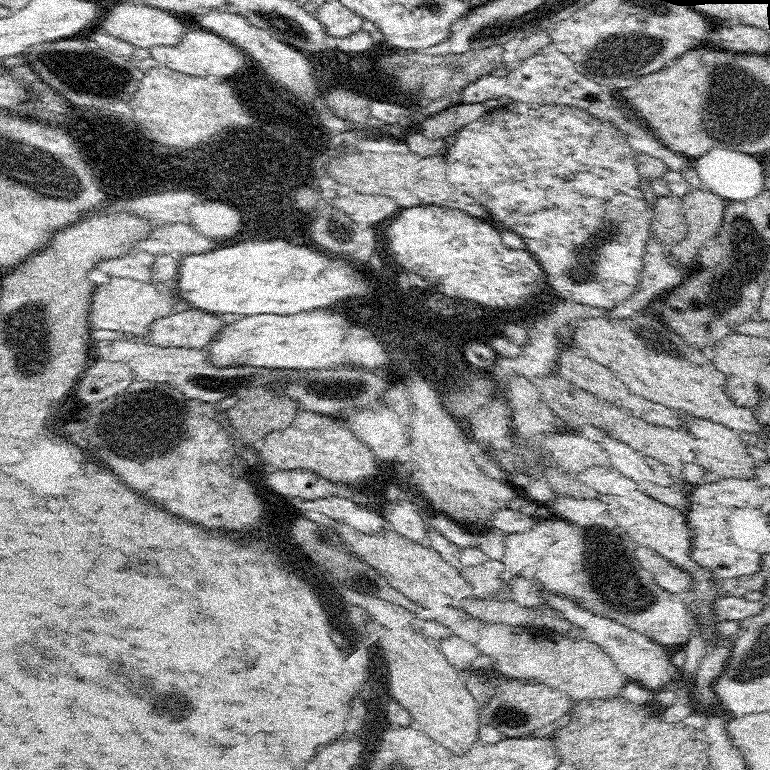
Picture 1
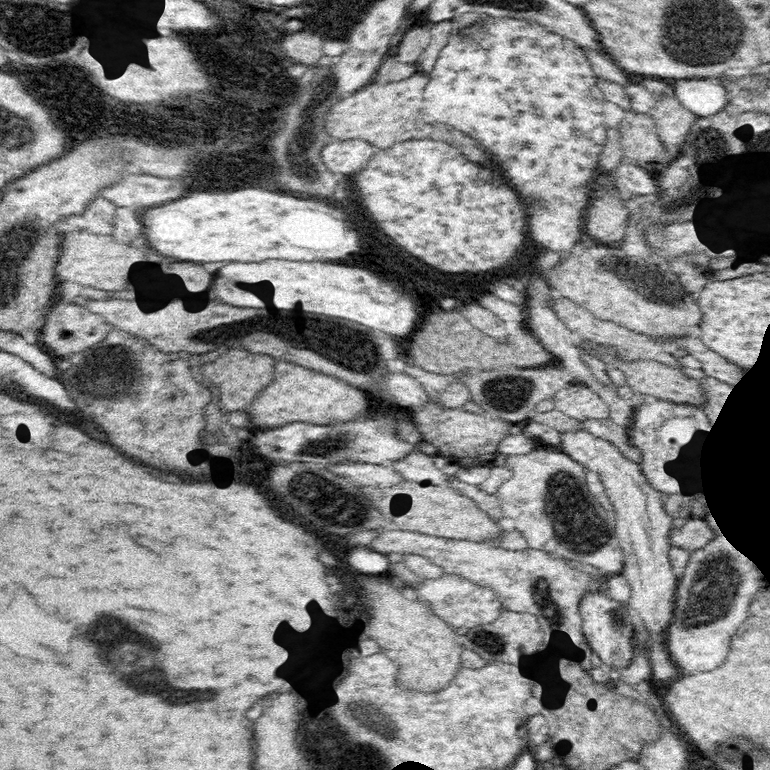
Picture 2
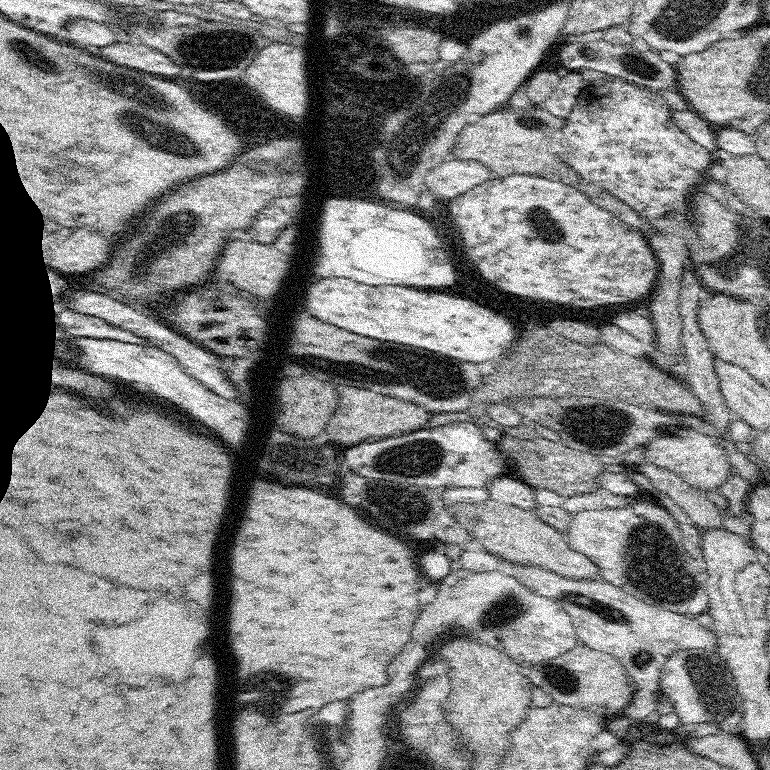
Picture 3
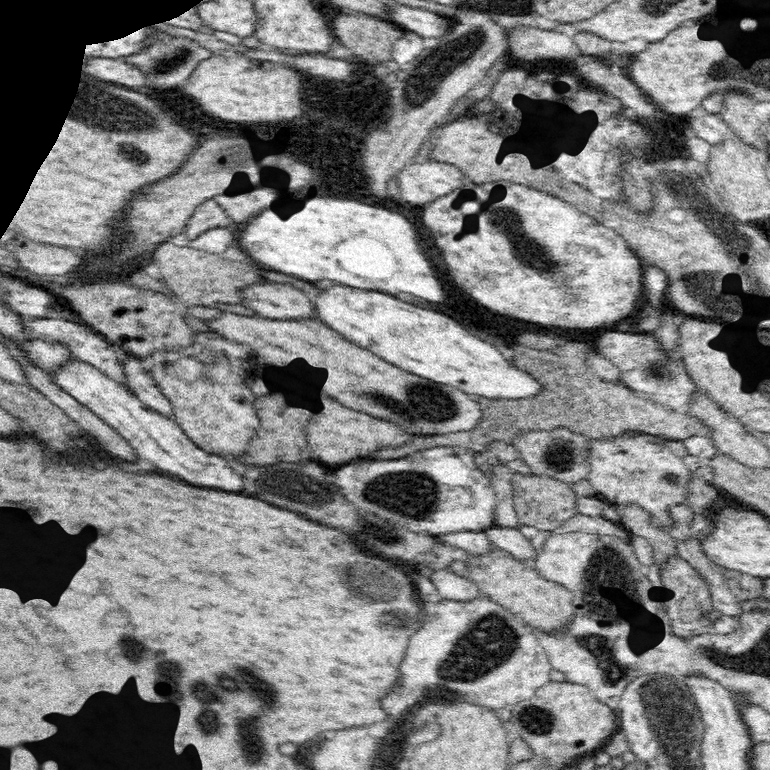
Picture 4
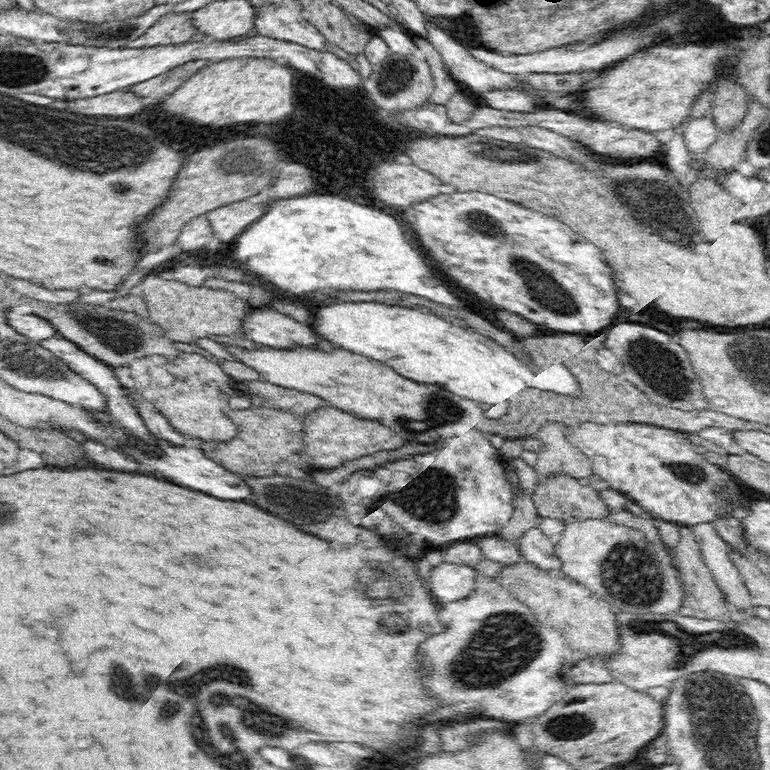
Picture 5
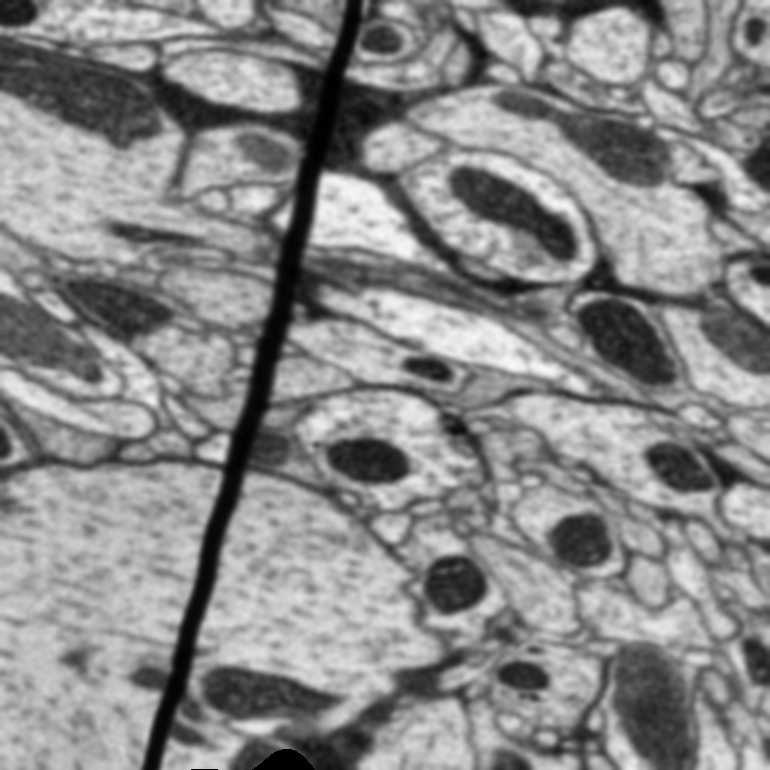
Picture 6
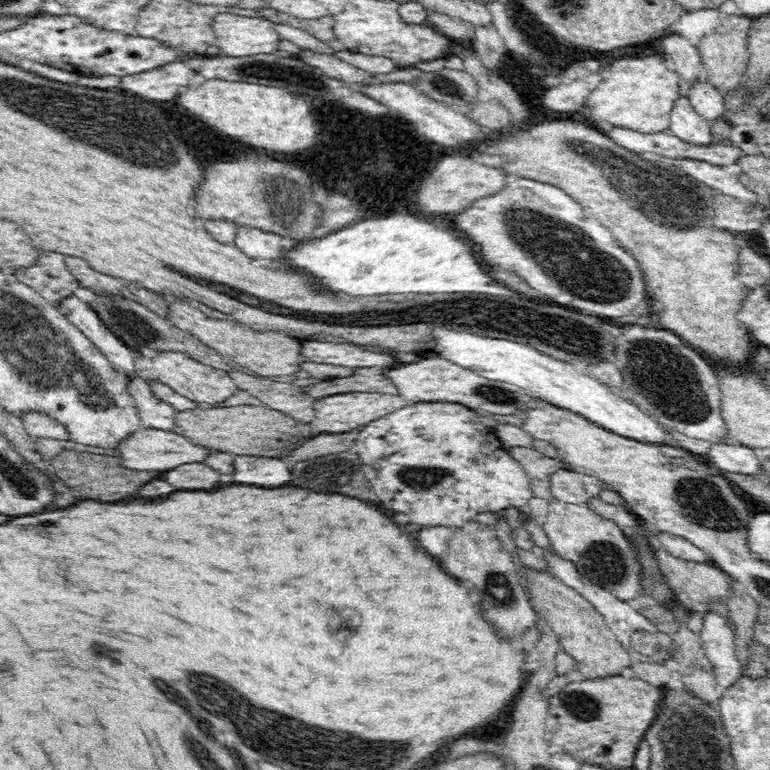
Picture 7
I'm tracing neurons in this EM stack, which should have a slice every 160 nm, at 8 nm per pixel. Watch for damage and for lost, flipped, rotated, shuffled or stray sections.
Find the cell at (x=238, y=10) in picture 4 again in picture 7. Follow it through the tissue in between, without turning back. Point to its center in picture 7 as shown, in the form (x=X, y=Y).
(x=239, y=36)

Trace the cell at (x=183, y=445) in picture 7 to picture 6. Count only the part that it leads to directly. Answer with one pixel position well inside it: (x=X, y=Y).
(x=127, y=422)

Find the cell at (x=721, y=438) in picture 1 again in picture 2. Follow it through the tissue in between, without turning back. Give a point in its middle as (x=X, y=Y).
(x=652, y=377)

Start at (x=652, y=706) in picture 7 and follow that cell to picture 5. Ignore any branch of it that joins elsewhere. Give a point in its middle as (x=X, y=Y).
(x=601, y=727)

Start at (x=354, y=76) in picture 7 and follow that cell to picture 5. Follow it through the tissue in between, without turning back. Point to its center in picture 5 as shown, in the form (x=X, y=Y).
(x=279, y=15)

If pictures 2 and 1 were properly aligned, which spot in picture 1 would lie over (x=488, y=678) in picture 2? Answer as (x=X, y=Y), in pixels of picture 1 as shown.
(x=519, y=757)

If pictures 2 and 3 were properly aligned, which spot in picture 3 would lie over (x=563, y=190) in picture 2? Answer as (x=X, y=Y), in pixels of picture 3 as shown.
(x=679, y=233)

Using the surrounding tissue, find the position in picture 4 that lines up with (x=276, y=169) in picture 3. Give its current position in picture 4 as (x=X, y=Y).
(x=197, y=171)

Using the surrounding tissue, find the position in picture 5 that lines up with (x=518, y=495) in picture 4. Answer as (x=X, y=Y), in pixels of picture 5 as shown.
(x=523, y=487)

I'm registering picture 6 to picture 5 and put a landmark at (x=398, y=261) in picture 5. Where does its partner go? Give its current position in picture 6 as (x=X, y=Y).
(x=366, y=230)

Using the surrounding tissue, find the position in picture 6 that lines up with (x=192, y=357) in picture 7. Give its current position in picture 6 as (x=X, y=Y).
(x=191, y=325)

